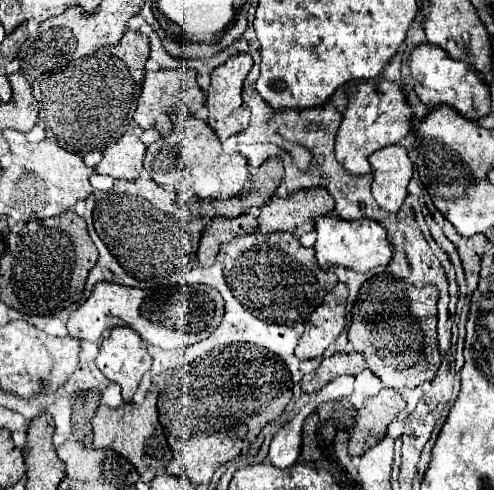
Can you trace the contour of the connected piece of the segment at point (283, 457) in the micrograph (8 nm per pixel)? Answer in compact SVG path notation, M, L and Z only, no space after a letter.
M309 402L307 406L303 406L299 410L299 414L289 420L271 440L269 446L269 458L273 462L273 466L277 468L289 468L297 462L299 454L301 454L301 426L303 420L315 410L315 404Z

